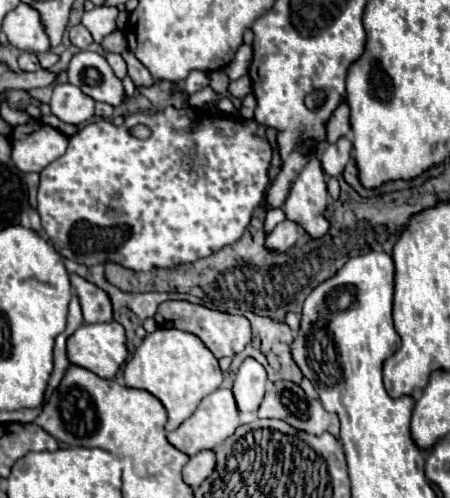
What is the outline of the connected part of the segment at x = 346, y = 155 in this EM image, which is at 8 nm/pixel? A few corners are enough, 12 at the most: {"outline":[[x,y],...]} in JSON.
{"outline":[[346,137],[320,155],[324,173],[340,177],[350,161],[352,143]]}

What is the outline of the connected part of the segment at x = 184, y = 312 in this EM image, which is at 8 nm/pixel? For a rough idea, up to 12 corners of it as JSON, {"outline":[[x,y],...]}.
{"outline":[[164,301],[158,327],[194,333],[216,357],[250,343],[246,317]]}

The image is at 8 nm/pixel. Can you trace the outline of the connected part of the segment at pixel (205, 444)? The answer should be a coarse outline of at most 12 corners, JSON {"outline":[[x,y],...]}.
{"outline":[[216,389],[168,441],[196,455],[240,425],[230,389]]}

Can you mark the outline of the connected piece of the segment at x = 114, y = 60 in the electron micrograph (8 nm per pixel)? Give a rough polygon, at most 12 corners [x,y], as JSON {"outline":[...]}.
{"outline":[[106,53],[114,75],[126,77],[126,63],[120,55]]}

